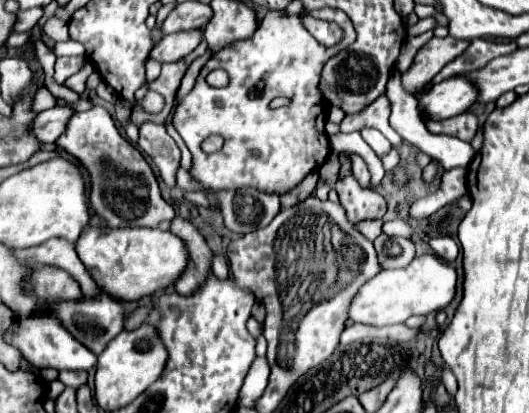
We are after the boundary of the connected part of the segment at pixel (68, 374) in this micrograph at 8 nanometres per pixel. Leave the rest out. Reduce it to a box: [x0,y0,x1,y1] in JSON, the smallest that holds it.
[58,371,86,387]

